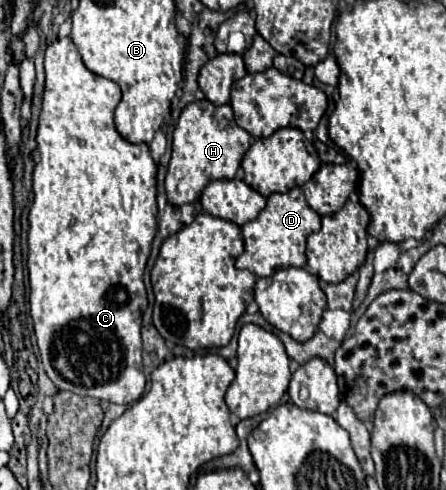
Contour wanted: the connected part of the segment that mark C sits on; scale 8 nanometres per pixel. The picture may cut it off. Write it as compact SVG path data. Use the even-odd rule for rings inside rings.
M62 38L52 42L46 48L44 56L44 68L46 68L46 90L44 90L44 104L38 118L38 152L40 162L34 168L32 176L32 192L34 200L30 204L28 214L28 272L30 272L30 316L34 322L34 334L42 356L42 366L48 378L54 382L58 390L70 390L80 396L92 396L100 400L110 400L114 404L132 404L136 402L146 386L144 378L144 366L142 366L142 338L140 338L140 324L142 324L142 310L144 310L144 268L146 260L150 256L152 240L158 232L156 222L156 162L150 156L150 148L146 144L132 144L126 142L116 126L114 126L114 108L120 102L120 88L108 78L102 78L94 72L90 72L82 58L78 56L78 50L70 38Z

